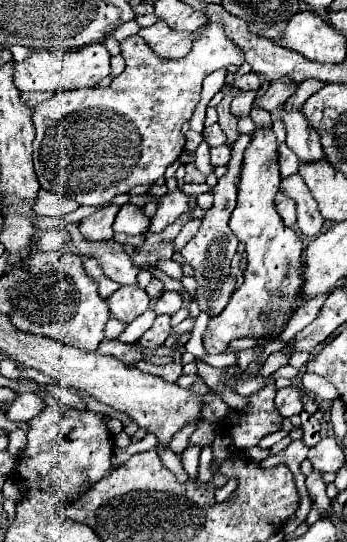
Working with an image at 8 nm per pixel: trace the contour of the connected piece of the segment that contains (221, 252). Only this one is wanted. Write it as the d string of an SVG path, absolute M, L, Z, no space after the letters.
M243 134L239 136L239 140L233 144L231 148L231 160L227 166L227 174L219 180L219 184L213 188L213 196L215 196L215 204L213 208L205 214L199 232L191 238L191 242L181 250L181 256L185 258L185 262L195 270L195 280L197 280L197 290L195 290L195 300L199 302L199 308L203 312L207 312L209 316L217 316L219 312L223 312L223 308L227 306L227 300L231 298L233 290L235 290L235 278L231 276L231 258L237 252L237 244L239 240L235 238L235 234L229 230L227 222L231 212L235 210L235 200L237 200L237 176L241 172L241 160L243 160L243 152L247 148L247 144L251 142L251 134Z

